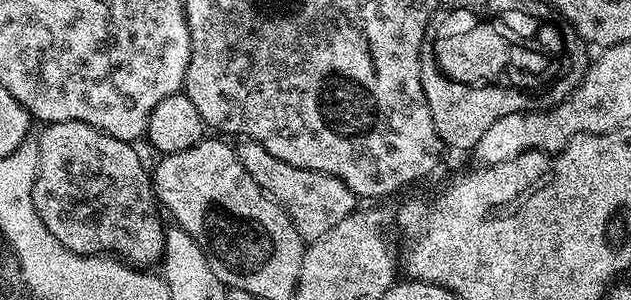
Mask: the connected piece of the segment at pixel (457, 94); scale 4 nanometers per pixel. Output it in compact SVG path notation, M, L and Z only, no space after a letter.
M425 43L420 48L422 91L430 107L430 119L434 119L434 131L438 131L438 139L449 150L475 150L482 135L486 135L486 131L490 131L490 126L498 123L498 119L506 119L506 115L534 113L540 109L536 99L520 97L520 93L508 93L508 89L464 88L464 85L444 81L444 77L439 77L439 71L433 68L434 60L431 44Z

